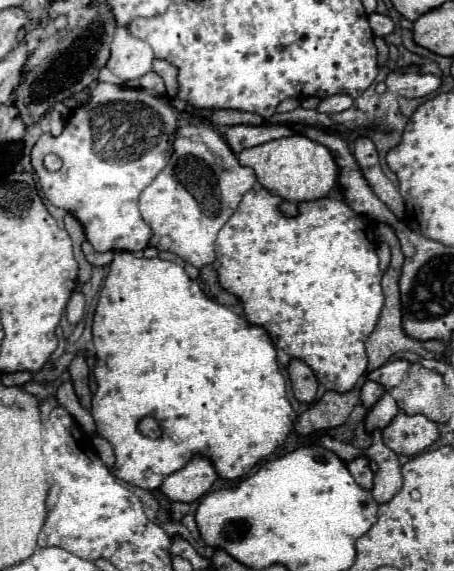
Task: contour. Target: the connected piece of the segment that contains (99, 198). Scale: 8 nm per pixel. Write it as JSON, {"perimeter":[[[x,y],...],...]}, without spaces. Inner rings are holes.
{"perimeter":[[[96,82],[96,86],[90,90],[88,102],[70,114],[62,134],[56,138],[50,134],[42,134],[36,146],[32,148],[32,166],[40,178],[44,196],[54,206],[64,208],[82,222],[86,240],[94,246],[96,252],[106,252],[106,250],[140,252],[148,246],[152,230],[140,216],[138,196],[166,168],[172,156],[172,142],[176,138],[176,128],[178,128],[174,116],[176,116],[174,108],[164,98],[154,96],[144,88]],[[48,152],[58,154],[62,158],[64,164],[58,172],[48,172],[42,166],[40,154]]]}

